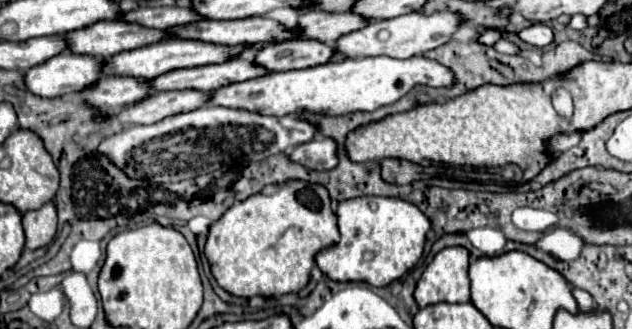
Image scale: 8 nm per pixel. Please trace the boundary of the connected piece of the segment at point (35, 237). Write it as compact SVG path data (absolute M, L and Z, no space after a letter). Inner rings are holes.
M49 201L41 209L27 211L23 215L23 229L27 249L39 249L47 245L57 233L57 205Z

